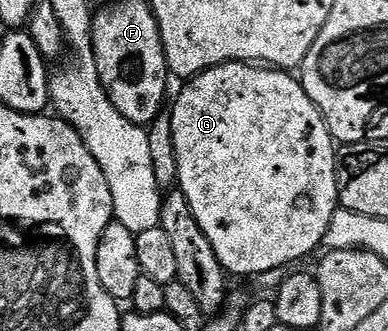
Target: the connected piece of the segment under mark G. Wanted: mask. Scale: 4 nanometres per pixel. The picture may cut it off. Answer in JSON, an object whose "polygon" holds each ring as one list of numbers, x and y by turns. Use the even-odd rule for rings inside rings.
{"polygon":[[253,62,220,64,207,69,200,76,194,76,189,84,177,96,177,105,171,109,171,134,175,134,175,158,179,162,177,183,179,191,185,195,191,206,191,214,195,214,195,222,207,234,207,242,211,242,219,262,226,273,254,278,263,271,275,270,276,267,293,266,296,260,309,256,322,247,322,240,331,224,332,215,338,210,337,193,337,160,338,149,335,147,333,135,325,125,321,112,307,98,307,90,303,90,300,79,285,70,272,66,258,66]]}

